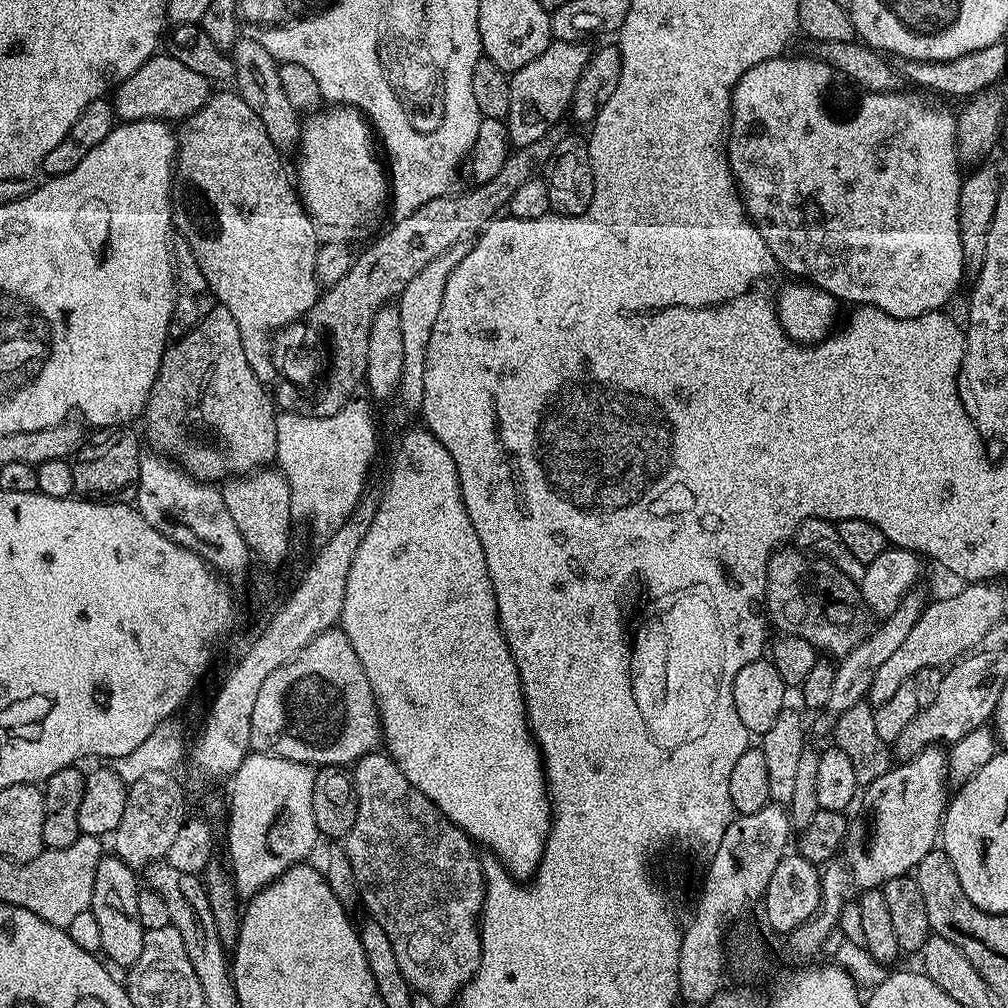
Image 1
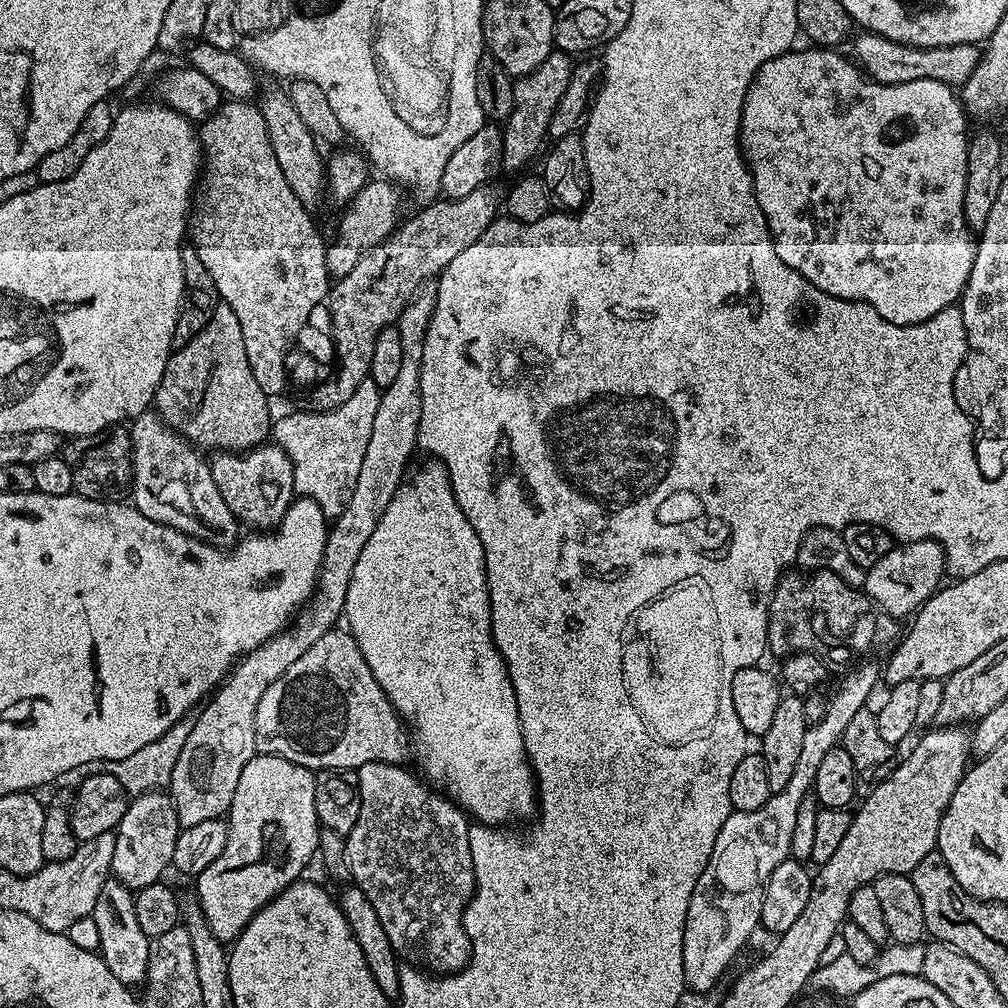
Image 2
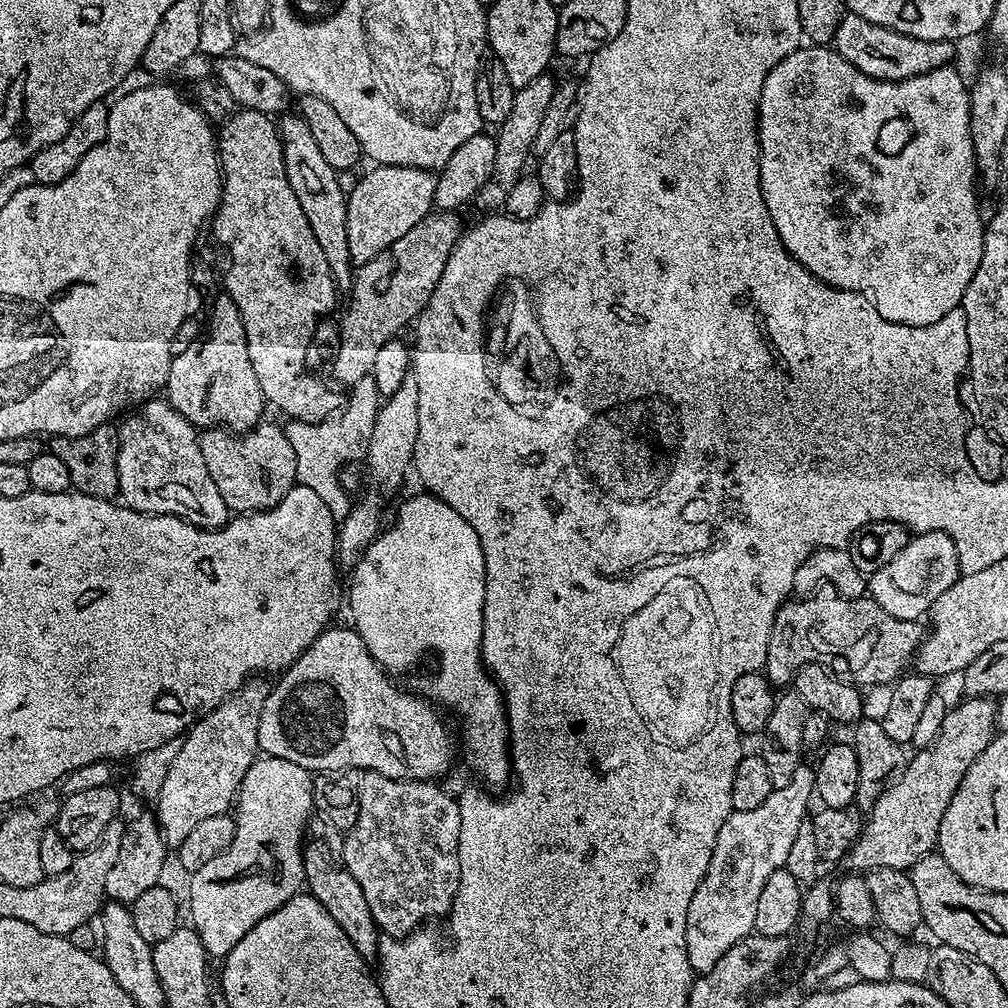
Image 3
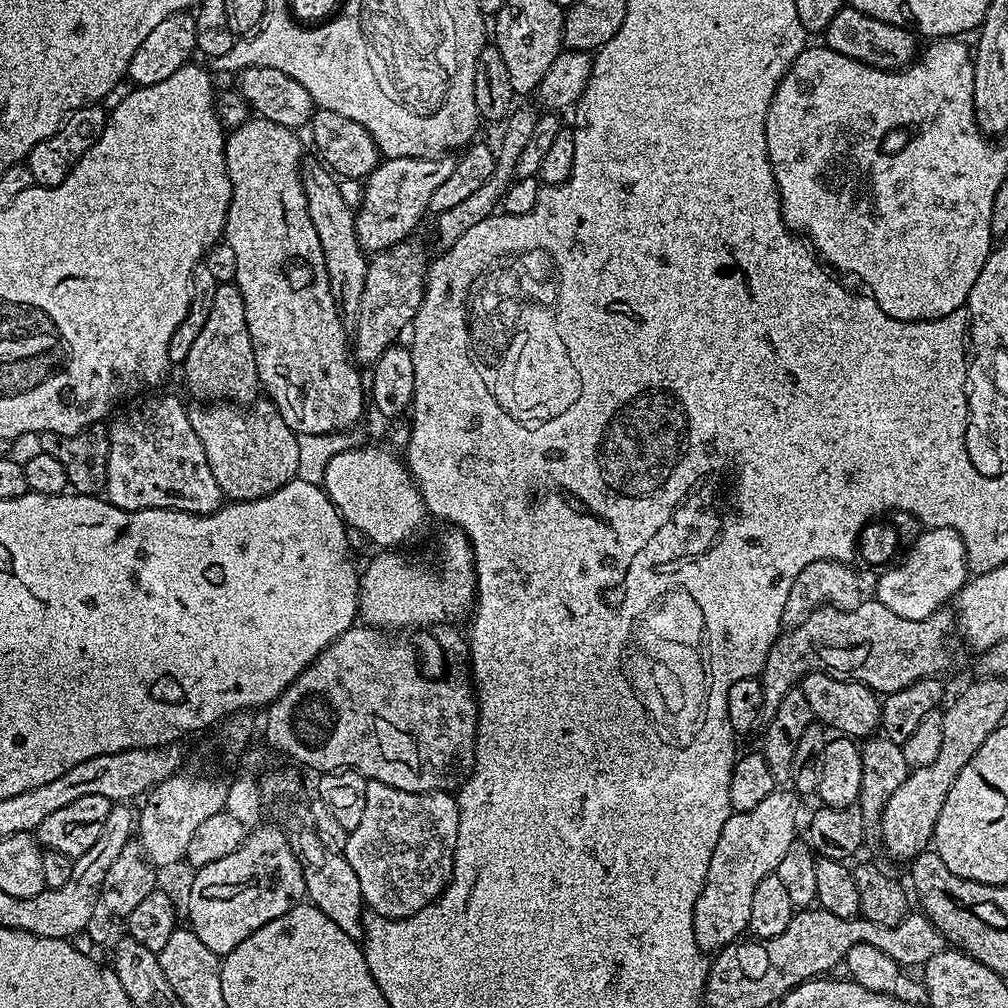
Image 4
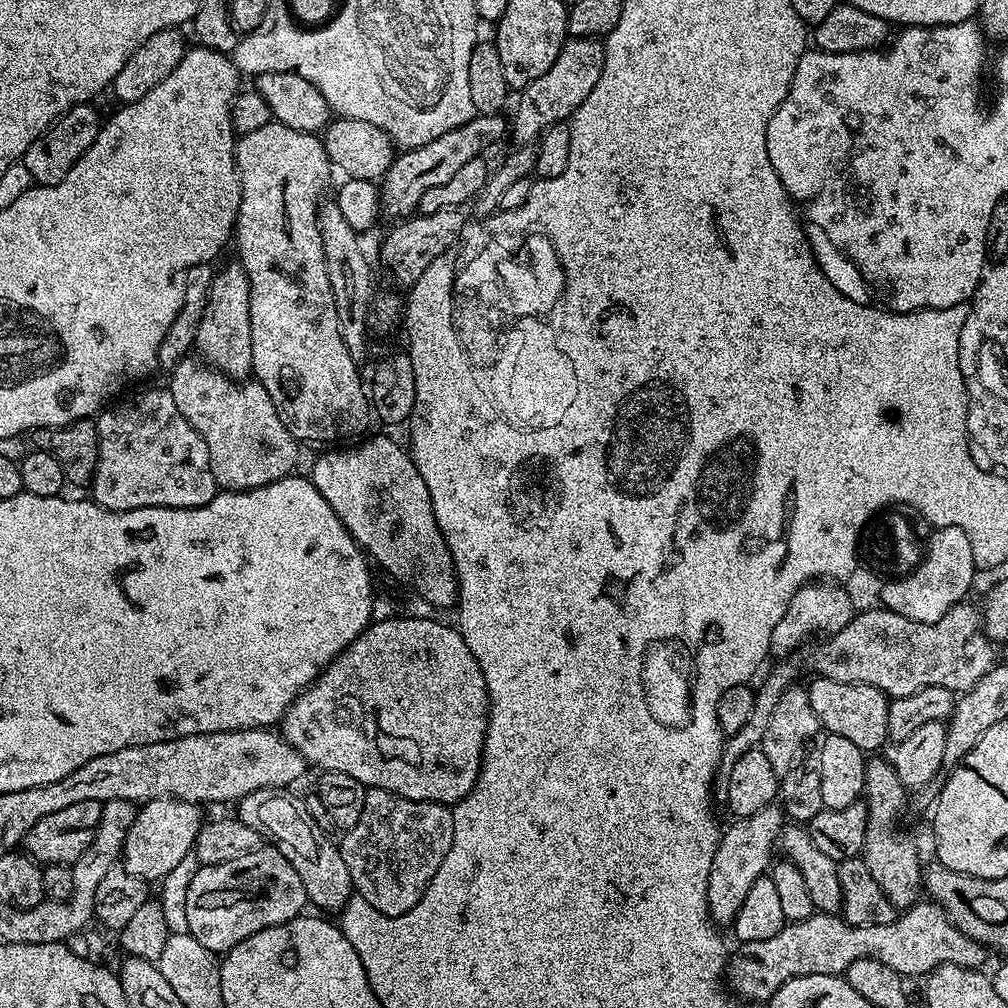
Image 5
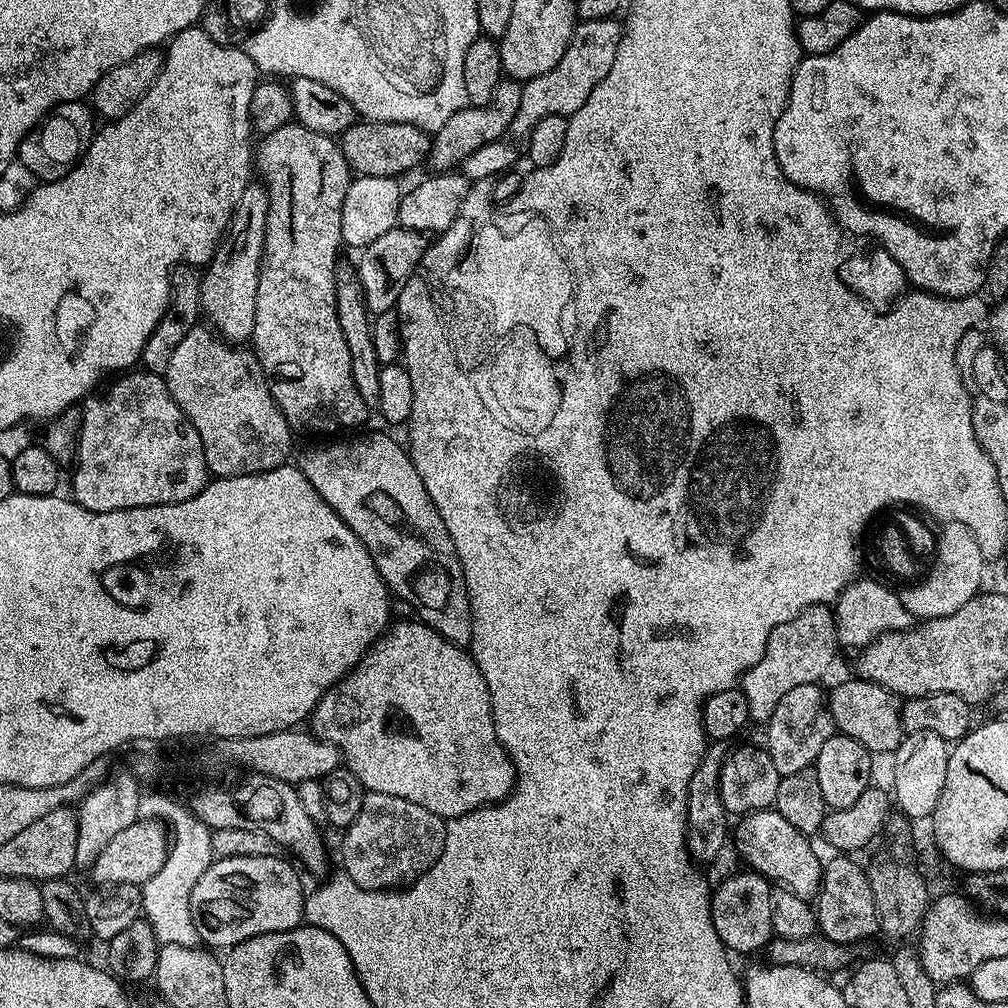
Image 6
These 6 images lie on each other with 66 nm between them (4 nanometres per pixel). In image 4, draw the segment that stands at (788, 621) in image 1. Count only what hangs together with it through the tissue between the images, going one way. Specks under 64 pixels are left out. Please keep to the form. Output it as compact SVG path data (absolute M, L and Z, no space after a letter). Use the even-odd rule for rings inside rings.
M864 598L852 610L816 608L791 630L776 637L758 677L762 686L765 721L774 718L778 702L809 672L830 672L840 680L865 684L877 694L897 692L927 676L939 677L952 664L948 635L954 632L951 611L935 612L925 620L898 618L875 598Z

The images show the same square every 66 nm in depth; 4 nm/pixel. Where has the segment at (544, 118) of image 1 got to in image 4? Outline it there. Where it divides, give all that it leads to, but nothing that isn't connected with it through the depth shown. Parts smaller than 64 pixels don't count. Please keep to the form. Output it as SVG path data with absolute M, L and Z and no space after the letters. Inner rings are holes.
M513 107L503 121L504 133L500 136L500 148L498 144L495 149L496 169L492 177L486 182L486 186L474 190L474 194L470 194L470 198L458 202L458 206L450 206L450 210L439 213L435 217L436 236L441 240L441 245L447 246L458 242L458 238L462 238L462 234L466 234L466 230L478 226L478 222L482 222L497 211L498 205L503 201L505 190L514 179L518 158L521 157L522 150L525 149L526 142L529 141L530 134L533 133L534 124L538 117L537 109L533 108Z

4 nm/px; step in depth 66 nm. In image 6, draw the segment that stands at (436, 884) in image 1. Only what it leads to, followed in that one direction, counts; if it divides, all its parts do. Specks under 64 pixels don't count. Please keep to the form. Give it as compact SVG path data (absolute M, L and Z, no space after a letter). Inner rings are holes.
M365 791L362 798L362 810L358 810L358 818L343 833L344 836L344 868L343 871L354 883L371 892L387 893L389 890L404 890L415 883L416 879L442 854L446 834L446 821L443 816L434 814L414 802L406 802L406 798L394 798L394 794L378 794Z

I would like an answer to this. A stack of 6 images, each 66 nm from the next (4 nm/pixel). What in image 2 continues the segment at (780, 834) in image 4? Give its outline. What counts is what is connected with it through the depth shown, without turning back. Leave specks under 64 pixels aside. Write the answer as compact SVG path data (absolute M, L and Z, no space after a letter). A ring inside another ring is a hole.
M860 662L849 667L848 672L840 680L836 693L828 696L826 714L816 724L809 724L806 735L802 738L802 750L798 762L794 766L794 774L790 782L786 782L786 790L774 792L772 797L758 810L749 812L732 811L726 818L722 830L718 830L718 838L714 842L714 850L710 854L710 862L706 862L706 870L702 870L702 878L698 878L698 886L694 886L694 894L690 894L690 906L686 910L686 926L682 938L682 970L684 983L693 992L711 992L716 983L724 976L724 971L736 960L736 955L744 948L744 943L752 936L752 931L760 928L762 914L762 898L766 890L766 882L770 874L774 874L774 866L778 866L790 856L790 838L794 834L794 821L798 819L798 806L804 797L813 791L812 783L818 774L818 765L830 750L834 750L843 741L846 725L869 703L872 691L882 680L882 668L877 664Z

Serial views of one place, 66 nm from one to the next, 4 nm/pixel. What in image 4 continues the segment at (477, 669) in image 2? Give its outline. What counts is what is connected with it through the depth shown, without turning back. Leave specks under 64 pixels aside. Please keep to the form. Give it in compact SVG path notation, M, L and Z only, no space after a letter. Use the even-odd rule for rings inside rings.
M449 527L447 529L447 531L448 532L444 532L440 536L440 569L427 568L427 566L424 564L411 564L411 562L408 561L406 557L399 556L401 553L396 550L381 551L379 554L376 554L376 555L380 555L380 556L374 557L373 560L370 561L369 564L365 566L365 568L363 565L362 571L360 572L360 611L358 613L358 616L359 616L359 619L361 621L363 621L363 623L365 625L371 626L377 630L400 630L400 629L404 629L404 628L420 628L423 626L423 624L432 624L433 623L432 625L435 625L437 622L440 622L440 621L435 622L435 620L440 620L443 618L443 616L464 616L464 615L466 615L465 617L467 617L469 615L469 613L471 613L473 611L473 608L474 608L474 605L476 602L476 559L474 559L472 557L472 547L470 546L470 542L466 538L466 534L464 533L463 530L461 530L461 528Z

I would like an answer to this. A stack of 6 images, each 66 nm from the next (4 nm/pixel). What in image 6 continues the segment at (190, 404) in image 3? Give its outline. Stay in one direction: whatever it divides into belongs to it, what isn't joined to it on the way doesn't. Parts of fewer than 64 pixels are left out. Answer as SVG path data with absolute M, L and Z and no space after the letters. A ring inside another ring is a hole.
M249 186L238 202L224 239L220 241L219 248L203 269L200 278L202 316L204 320L209 320L207 323L215 329L221 341L248 342L252 339L254 310L258 310L260 255L263 252L264 222L267 216L267 193L261 187Z

